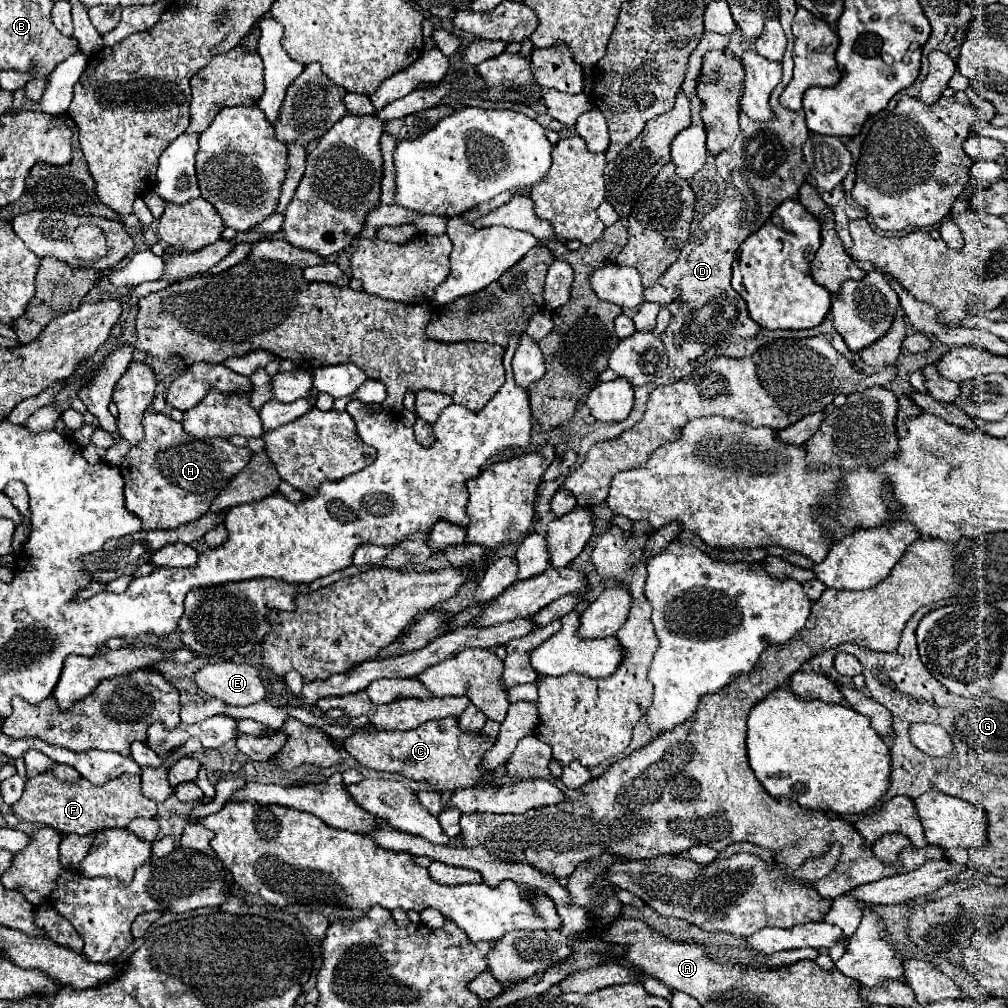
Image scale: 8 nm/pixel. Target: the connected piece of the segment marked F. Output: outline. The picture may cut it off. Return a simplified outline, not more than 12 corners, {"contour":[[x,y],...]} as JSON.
{"contour":[[140,776],[26,780],[12,812],[62,834],[154,818]]}

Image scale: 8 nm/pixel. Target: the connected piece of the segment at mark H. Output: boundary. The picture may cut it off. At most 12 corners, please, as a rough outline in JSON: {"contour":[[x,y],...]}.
{"contour":[[160,412],[122,460],[144,530],[196,522],[252,450]]}

